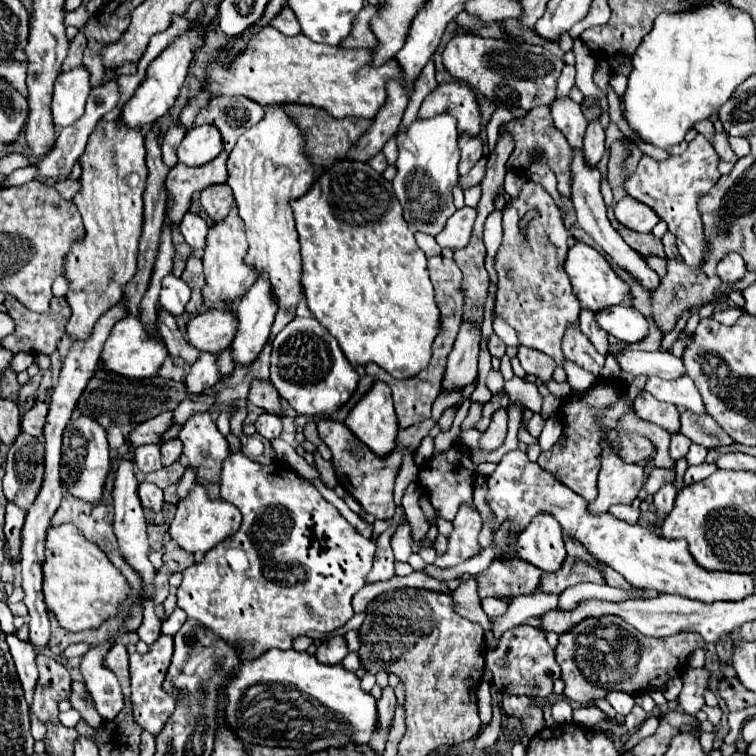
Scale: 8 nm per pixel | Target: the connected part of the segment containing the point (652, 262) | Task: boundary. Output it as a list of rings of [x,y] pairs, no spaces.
[[[644,256],[644,260],[648,262],[648,268],[654,270],[660,278],[666,274],[666,260],[664,258],[656,258],[656,256]]]

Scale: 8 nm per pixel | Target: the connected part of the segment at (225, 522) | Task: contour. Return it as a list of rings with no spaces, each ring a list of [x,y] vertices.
[[[196,484],[194,490],[190,492],[190,496],[178,504],[176,518],[170,524],[170,536],[186,552],[190,552],[190,554],[202,552],[204,554],[210,548],[214,548],[218,542],[222,542],[224,538],[230,538],[232,534],[236,534],[236,530],[240,528],[240,522],[242,522],[242,516],[234,504],[224,502],[224,500],[212,502],[206,494],[206,488]]]

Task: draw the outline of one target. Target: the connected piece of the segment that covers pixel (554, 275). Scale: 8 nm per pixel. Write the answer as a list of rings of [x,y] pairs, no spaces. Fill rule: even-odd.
[[[528,180],[522,184],[522,190],[516,198],[510,198],[508,206],[502,210],[502,226],[504,226],[504,238],[502,238],[502,246],[496,252],[494,258],[494,270],[498,274],[498,292],[496,292],[496,314],[500,314],[518,334],[520,344],[528,346],[528,348],[536,348],[548,356],[552,356],[556,360],[558,366],[562,366],[564,362],[564,354],[562,354],[562,336],[568,324],[578,322],[578,314],[580,314],[580,302],[572,292],[570,280],[564,272],[564,260],[566,260],[566,252],[568,252],[568,230],[564,228],[562,222],[562,212],[556,206],[556,202],[552,200],[552,196],[536,182]],[[528,210],[536,210],[536,218],[532,218],[532,222],[528,222],[528,242],[520,242],[520,218],[524,218],[524,214],[528,214]]]

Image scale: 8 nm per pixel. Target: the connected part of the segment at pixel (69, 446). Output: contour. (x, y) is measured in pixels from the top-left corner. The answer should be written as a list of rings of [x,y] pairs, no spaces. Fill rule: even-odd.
[[[80,414],[76,420],[68,422],[64,430],[62,466],[60,466],[62,484],[72,496],[84,502],[98,502],[102,498],[102,488],[108,472],[110,472],[110,448],[106,440],[106,430],[98,422],[92,422],[92,418]]]

